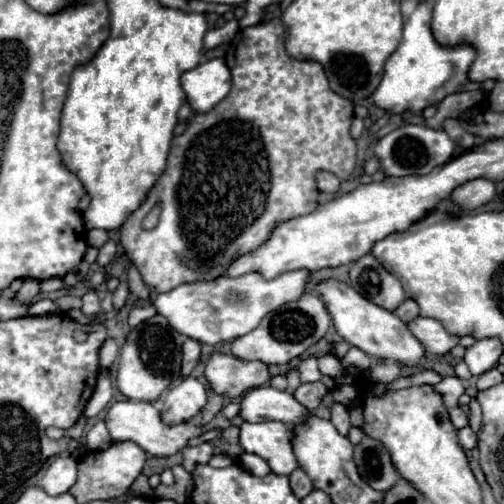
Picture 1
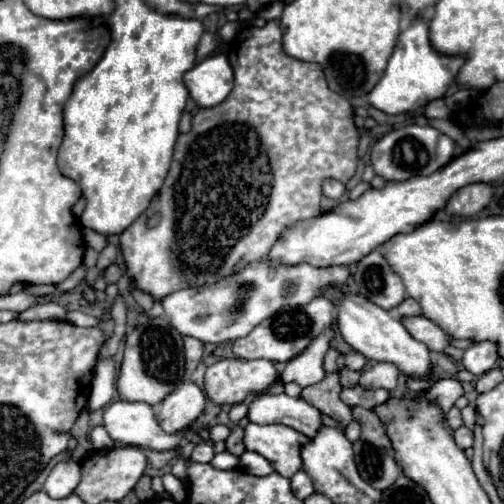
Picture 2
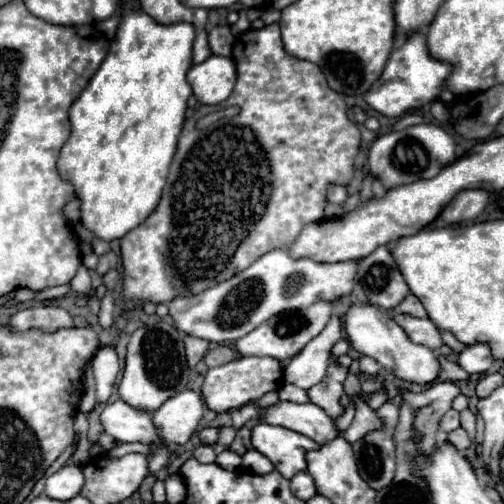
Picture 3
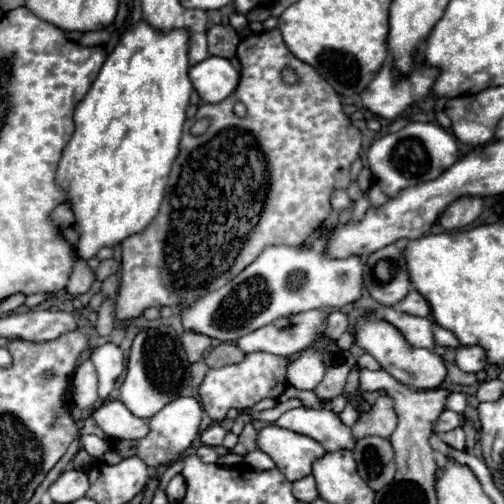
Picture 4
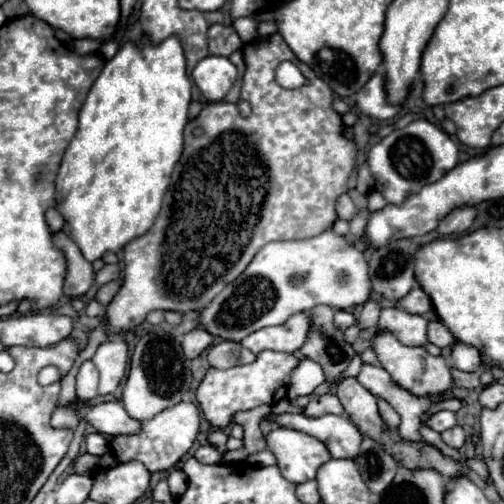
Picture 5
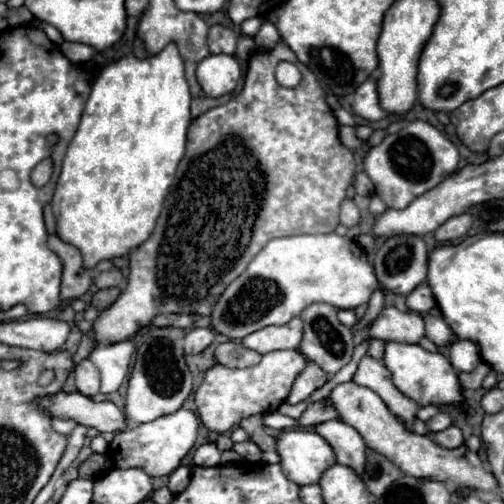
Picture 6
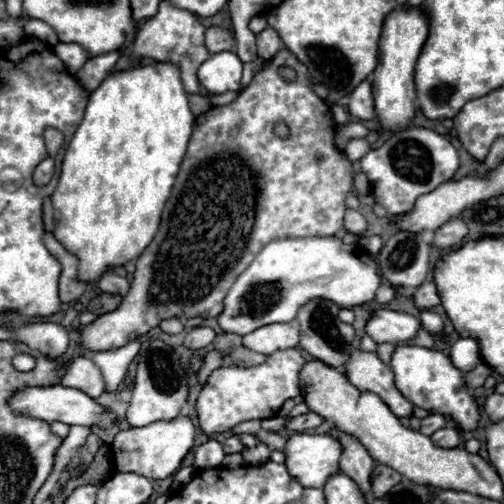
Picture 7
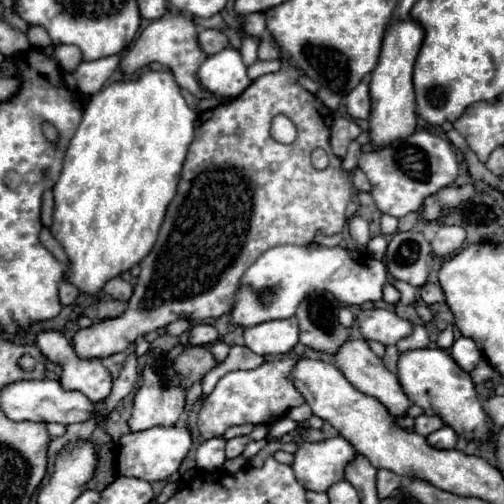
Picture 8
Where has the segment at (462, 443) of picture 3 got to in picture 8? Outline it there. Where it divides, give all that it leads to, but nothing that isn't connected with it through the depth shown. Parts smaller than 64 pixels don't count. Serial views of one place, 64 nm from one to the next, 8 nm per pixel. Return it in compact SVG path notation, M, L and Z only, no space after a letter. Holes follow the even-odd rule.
M442 426L440 430L436 430L436 432L432 432L428 438L428 444L432 446L432 448L438 448L438 450L446 450L446 448L454 448L456 446L456 432L452 430L452 428L448 428L448 426Z

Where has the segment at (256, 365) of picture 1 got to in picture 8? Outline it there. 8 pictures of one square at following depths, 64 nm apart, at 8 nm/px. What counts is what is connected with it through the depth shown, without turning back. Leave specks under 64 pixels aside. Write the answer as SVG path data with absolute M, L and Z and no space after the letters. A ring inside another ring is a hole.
M292 350L284 358L270 360L256 370L238 370L238 372L228 372L226 376L222 376L214 392L202 402L202 410L198 418L200 434L208 440L208 438L222 436L230 426L274 424L282 416L286 416L292 408L304 404L304 398L288 380L288 374L296 360L298 356Z

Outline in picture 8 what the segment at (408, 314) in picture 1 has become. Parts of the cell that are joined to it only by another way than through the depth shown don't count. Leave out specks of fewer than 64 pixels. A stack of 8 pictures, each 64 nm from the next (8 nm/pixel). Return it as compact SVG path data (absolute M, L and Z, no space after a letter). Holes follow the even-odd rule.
M424 284L422 286L422 300L426 304L444 302L444 292L442 292L442 288L434 288L434 284Z

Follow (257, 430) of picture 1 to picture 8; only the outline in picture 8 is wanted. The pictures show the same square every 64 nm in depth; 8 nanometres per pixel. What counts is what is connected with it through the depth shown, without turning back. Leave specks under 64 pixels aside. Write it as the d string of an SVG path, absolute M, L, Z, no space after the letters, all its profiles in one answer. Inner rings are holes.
M342 436L314 444L304 440L294 454L292 470L306 490L328 492L330 486L344 480L344 470L354 458L354 446Z

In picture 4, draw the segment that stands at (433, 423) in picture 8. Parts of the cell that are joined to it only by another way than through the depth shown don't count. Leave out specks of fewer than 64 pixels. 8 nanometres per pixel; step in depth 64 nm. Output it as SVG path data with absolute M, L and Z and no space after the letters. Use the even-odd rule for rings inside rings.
M444 410L438 420L434 422L434 432L442 434L442 432L448 432L452 428L458 428L460 426L460 414L452 412L452 410Z

